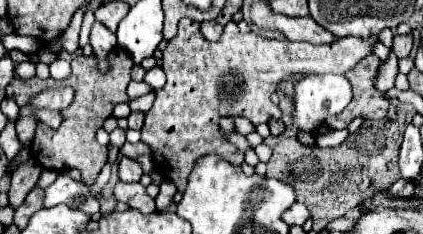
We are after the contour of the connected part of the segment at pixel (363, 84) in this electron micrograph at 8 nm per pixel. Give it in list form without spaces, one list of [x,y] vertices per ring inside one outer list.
[[[370,54],[368,58],[362,58],[352,70],[348,70],[346,78],[352,84],[354,98],[344,108],[344,112],[340,112],[338,116],[332,116],[332,118],[326,120],[326,124],[332,130],[346,128],[356,116],[364,116],[366,120],[380,120],[380,118],[386,116],[390,102],[372,84],[378,66],[380,66],[378,56]]]

